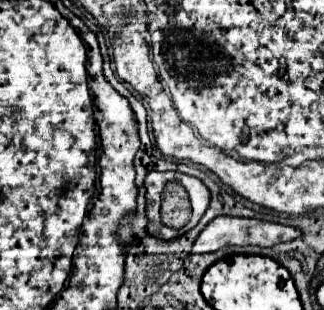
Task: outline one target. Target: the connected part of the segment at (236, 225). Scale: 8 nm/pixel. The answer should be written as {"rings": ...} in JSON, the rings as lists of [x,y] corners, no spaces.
{"rings":[[[216,217],[196,237],[192,253],[210,253],[228,245],[260,245],[272,247],[300,237],[300,231],[288,225],[246,219],[246,217]]]}

